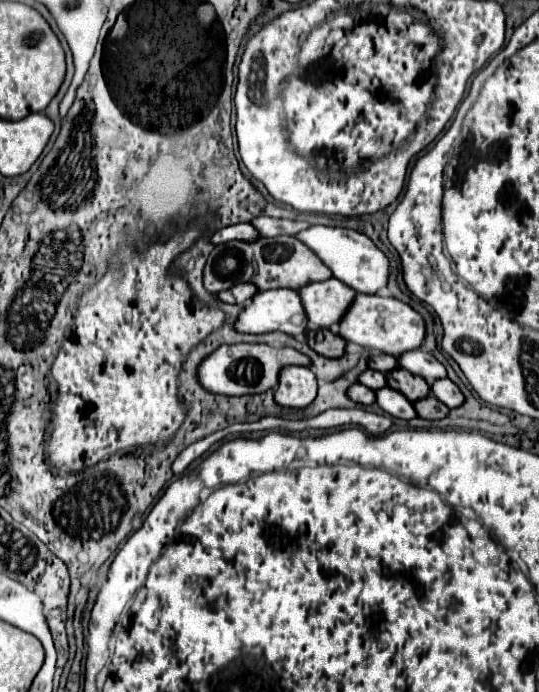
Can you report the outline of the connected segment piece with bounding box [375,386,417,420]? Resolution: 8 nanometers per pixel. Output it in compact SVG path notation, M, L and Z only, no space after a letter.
M385 386L381 390L375 392L377 394L377 404L389 412L393 418L401 418L401 420L411 420L417 418L417 412L413 408L413 402L405 400L405 396L401 396L401 392Z

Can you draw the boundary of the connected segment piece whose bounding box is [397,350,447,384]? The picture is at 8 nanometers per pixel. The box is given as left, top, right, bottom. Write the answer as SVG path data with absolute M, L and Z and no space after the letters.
M411 350L403 356L399 356L397 360L399 360L401 368L429 380L429 384L433 384L435 380L447 376L445 366L435 356L431 356L429 352L423 352L423 350Z

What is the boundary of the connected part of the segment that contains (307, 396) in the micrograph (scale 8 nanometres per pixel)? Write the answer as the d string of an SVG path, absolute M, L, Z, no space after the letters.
M287 366L279 374L275 402L285 408L305 408L317 396L317 378L311 368Z

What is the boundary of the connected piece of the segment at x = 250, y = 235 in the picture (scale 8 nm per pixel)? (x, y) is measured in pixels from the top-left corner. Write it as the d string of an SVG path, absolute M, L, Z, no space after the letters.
M235 224L235 226L227 226L221 228L213 234L213 242L215 244L227 244L233 240L245 240L245 242L257 242L261 238L261 234L253 228L253 224Z

